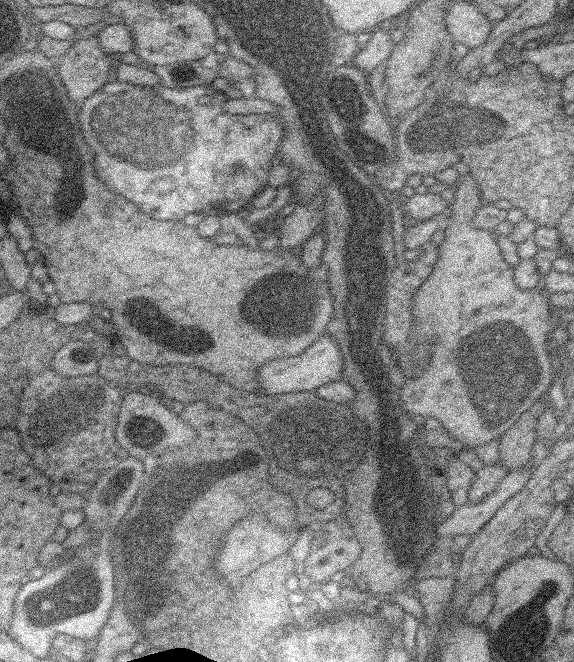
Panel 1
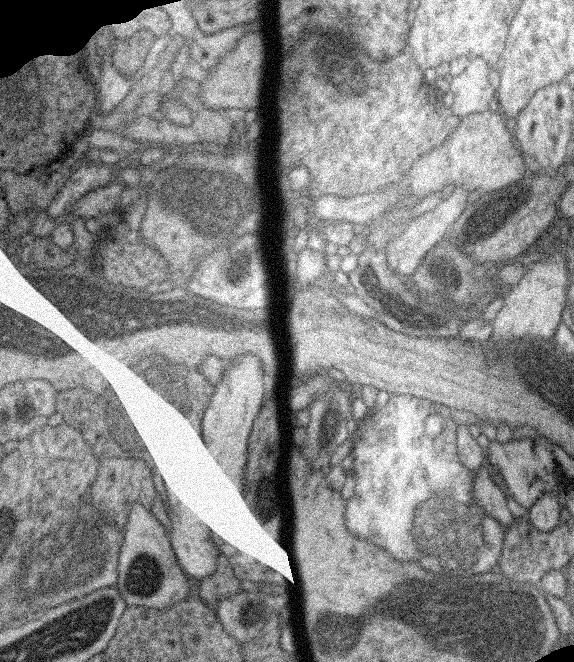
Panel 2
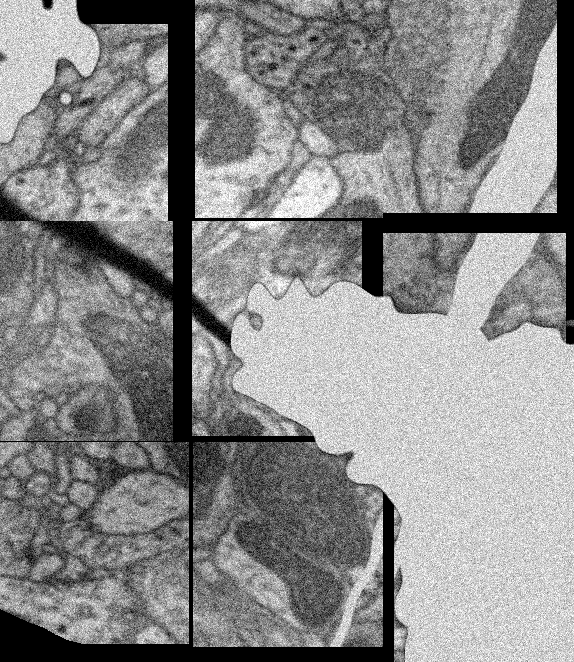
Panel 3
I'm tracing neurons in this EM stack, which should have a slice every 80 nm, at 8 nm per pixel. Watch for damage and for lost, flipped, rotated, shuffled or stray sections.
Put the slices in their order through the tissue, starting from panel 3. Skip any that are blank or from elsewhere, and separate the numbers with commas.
3, 1, 2

